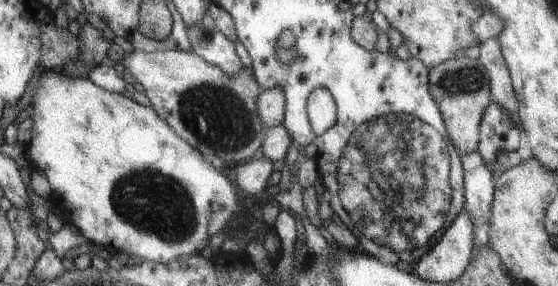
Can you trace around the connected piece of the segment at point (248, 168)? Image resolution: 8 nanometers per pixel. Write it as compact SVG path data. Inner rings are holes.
M266 157L246 161L236 168L236 182L244 192L256 195L256 192L266 190L267 180L273 172L272 165L273 162Z

